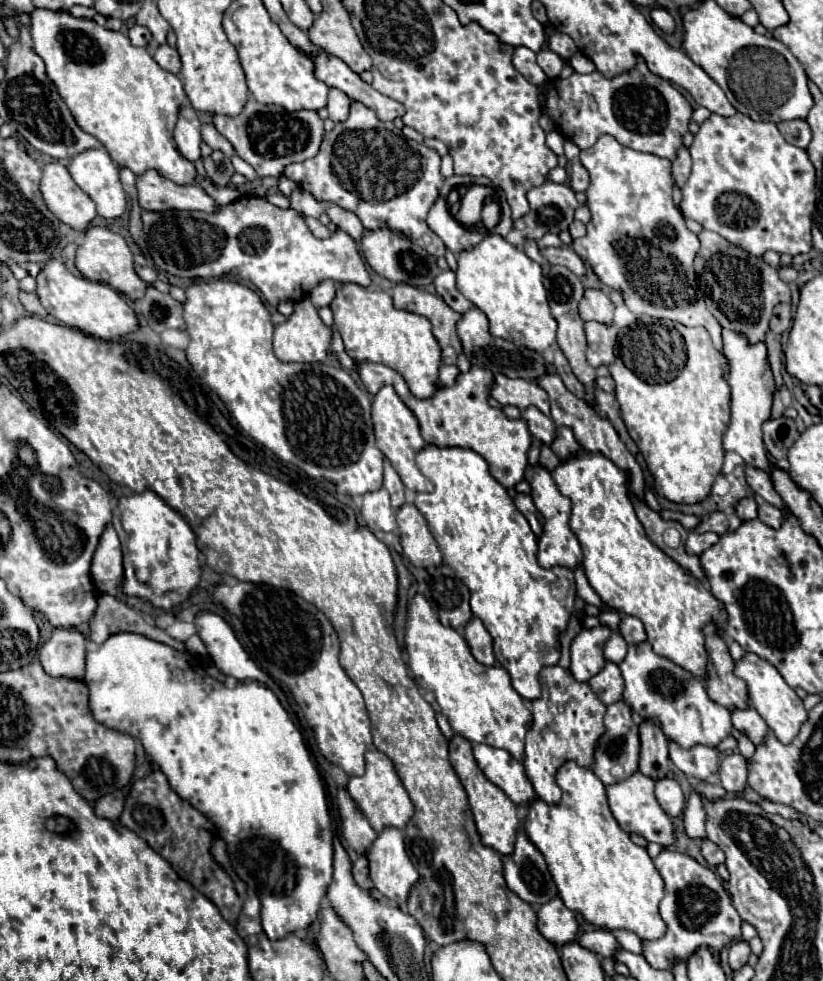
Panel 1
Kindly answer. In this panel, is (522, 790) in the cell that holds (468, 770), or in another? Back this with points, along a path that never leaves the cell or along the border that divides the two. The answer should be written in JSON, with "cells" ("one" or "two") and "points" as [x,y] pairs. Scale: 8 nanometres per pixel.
{"cells":"two","points":[[473,743],[474,758],[480,770],[482,770],[490,782],[501,788],[508,795],[508,798],[514,804],[517,804],[519,809]]}

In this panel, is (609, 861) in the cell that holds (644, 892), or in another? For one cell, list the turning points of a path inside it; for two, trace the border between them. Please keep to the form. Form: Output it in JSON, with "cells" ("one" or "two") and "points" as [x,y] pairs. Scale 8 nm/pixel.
{"cells":"one","points":[[620,880]]}

